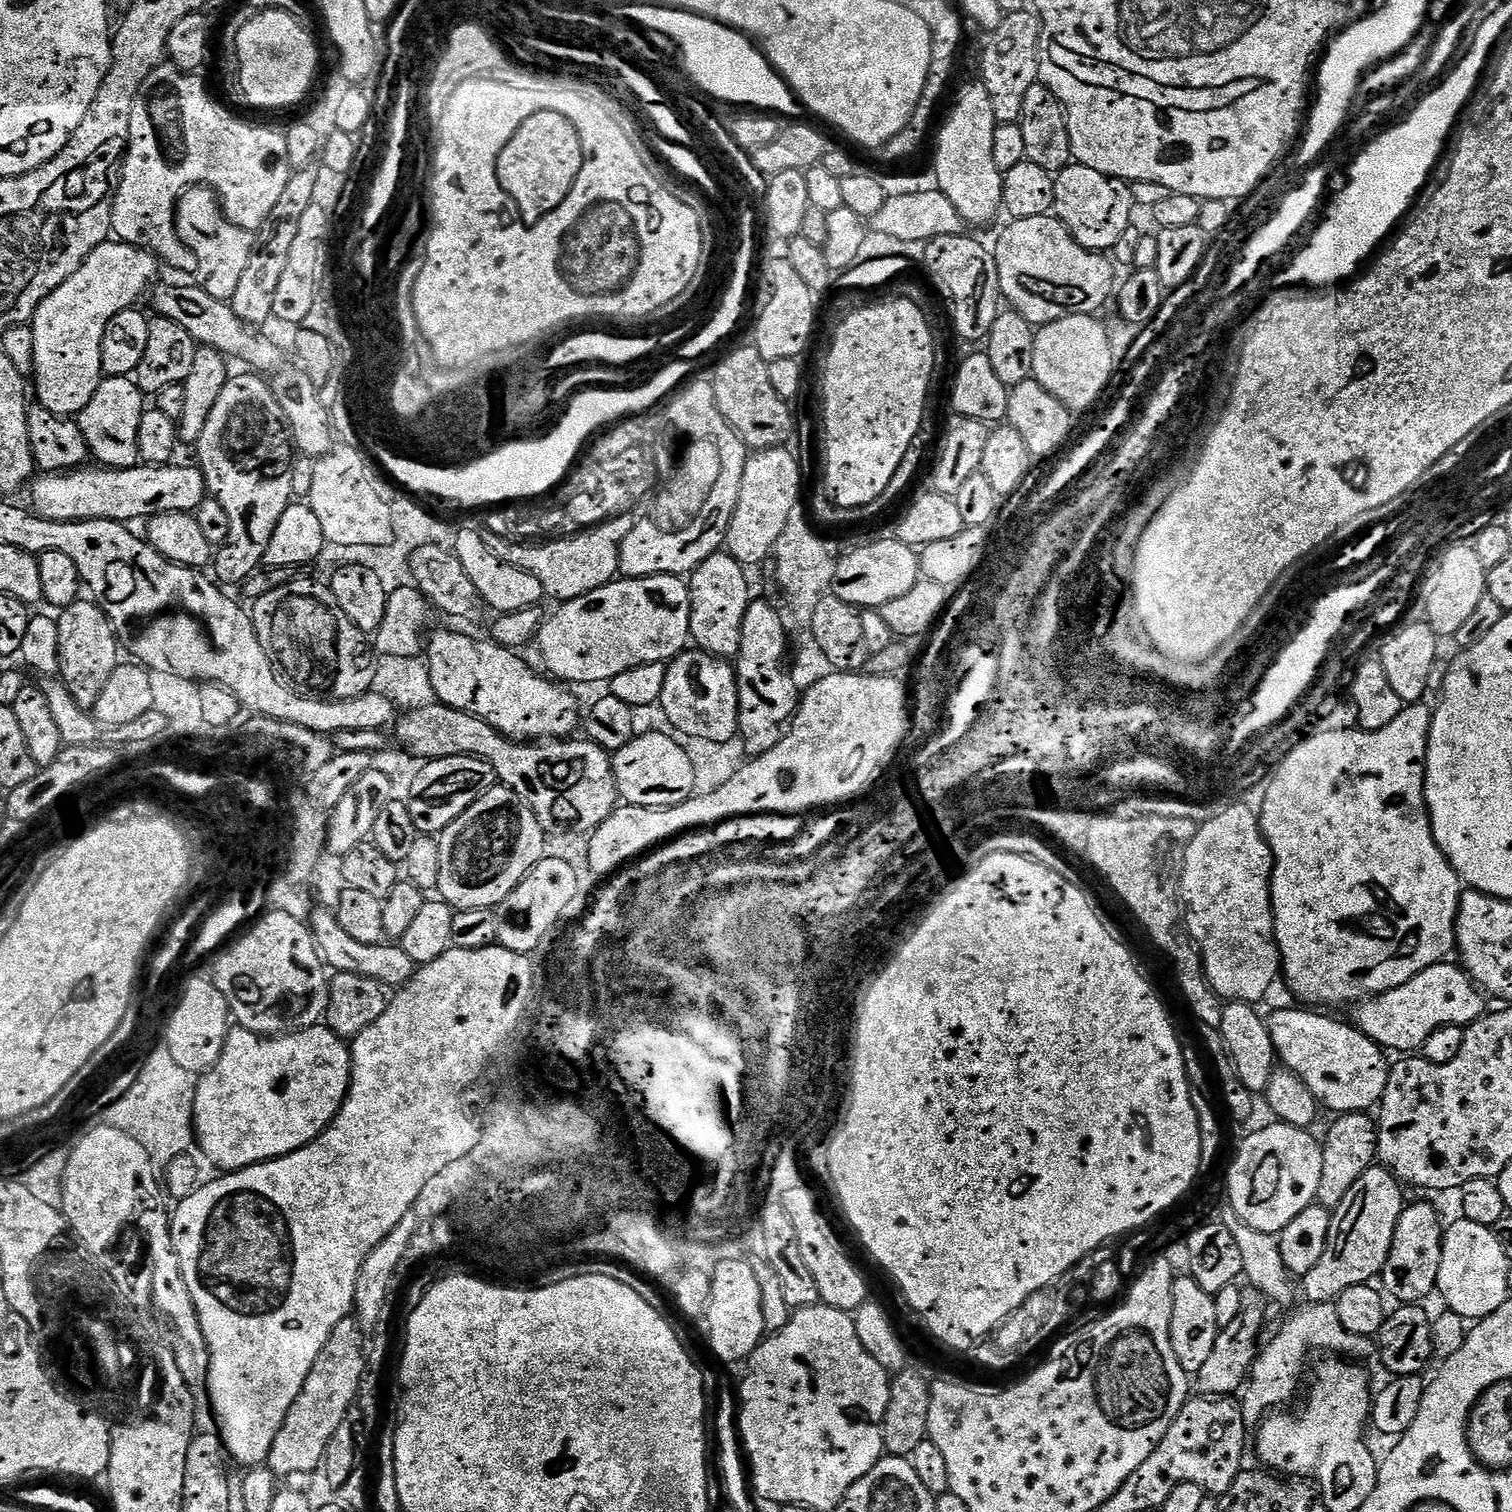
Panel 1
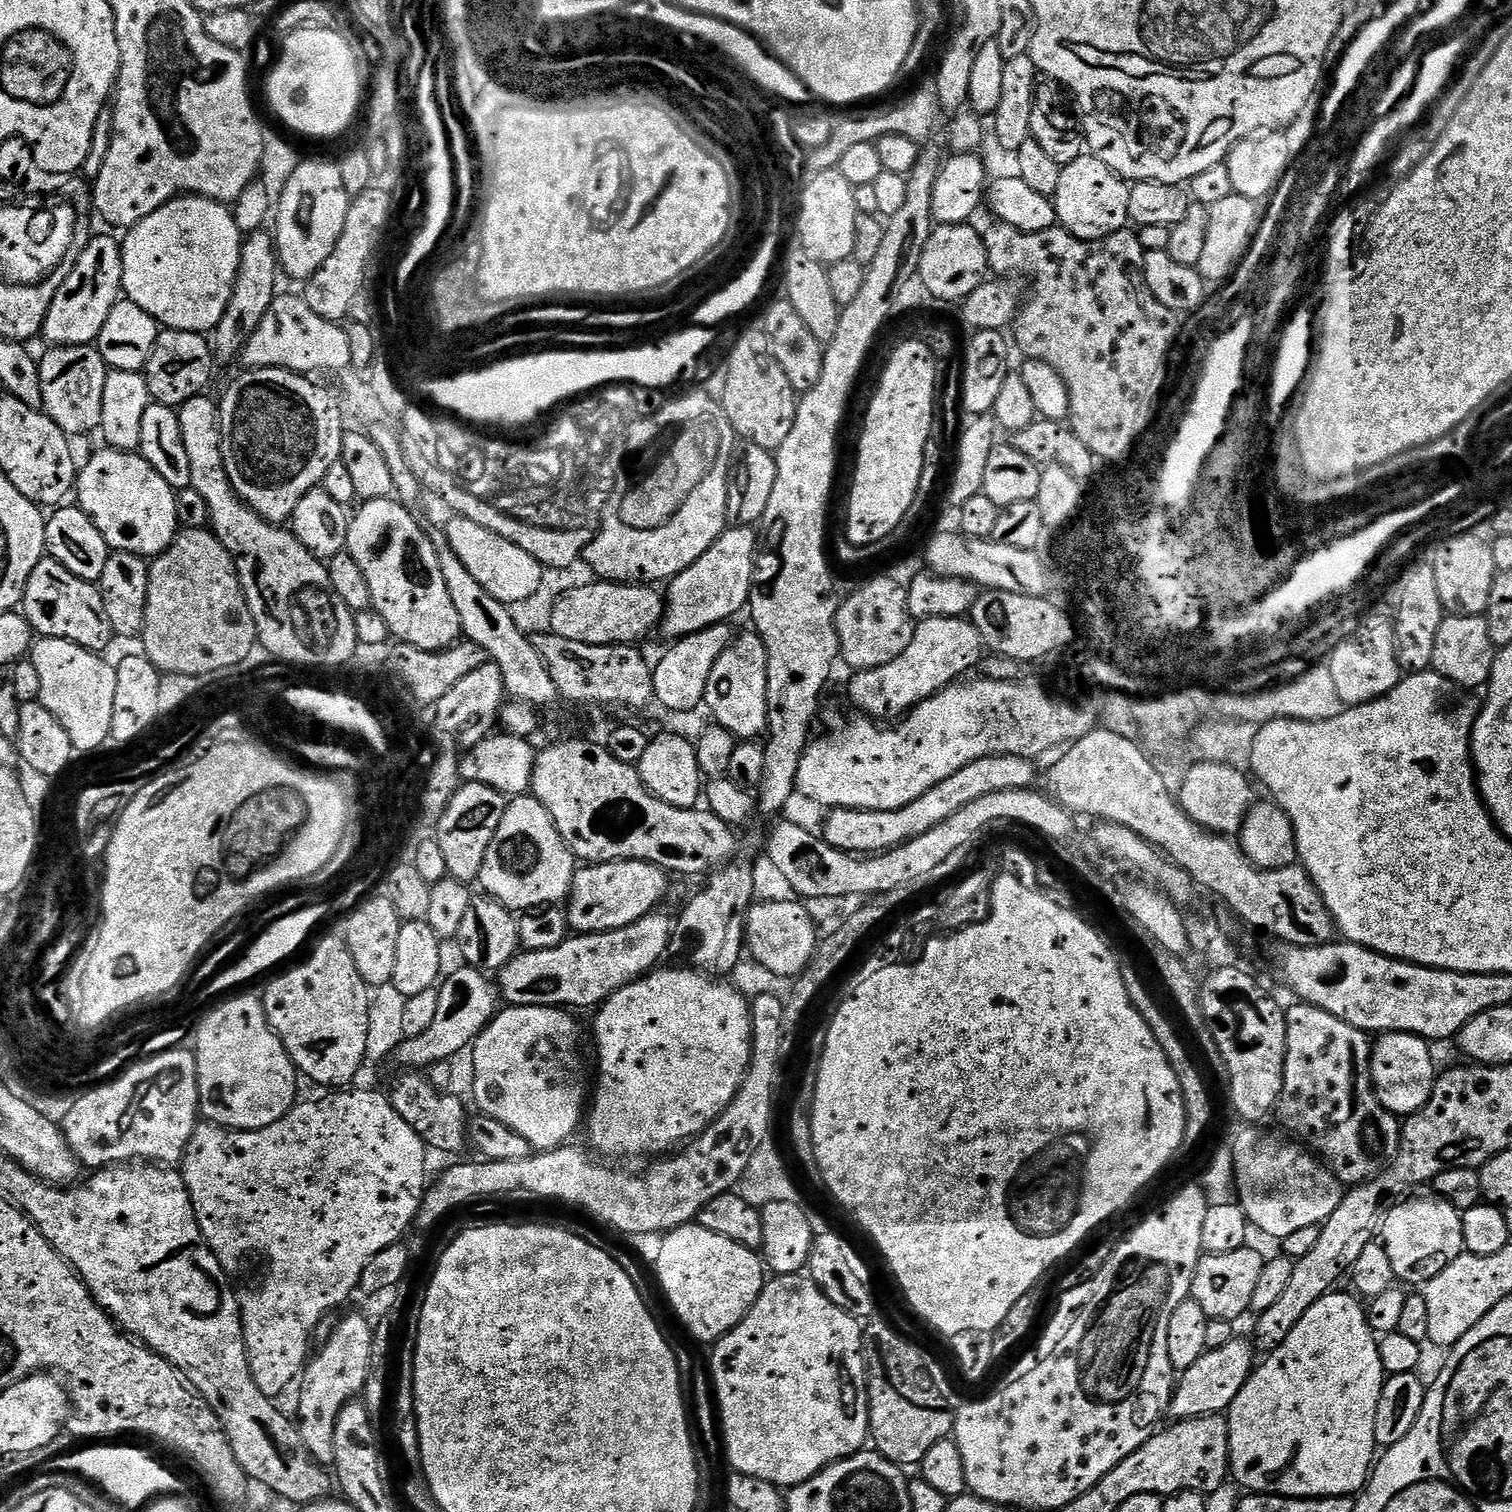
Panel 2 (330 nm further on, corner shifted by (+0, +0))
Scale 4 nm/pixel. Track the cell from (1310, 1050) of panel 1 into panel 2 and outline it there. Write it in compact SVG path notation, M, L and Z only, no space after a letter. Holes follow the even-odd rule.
M1385 1032L1372 1046L1372 1085L1386 1110L1395 1116L1413 1116L1422 1106L1428 1104L1432 1088L1436 1084L1438 1067L1432 1061L1429 1041L1409 1032Z

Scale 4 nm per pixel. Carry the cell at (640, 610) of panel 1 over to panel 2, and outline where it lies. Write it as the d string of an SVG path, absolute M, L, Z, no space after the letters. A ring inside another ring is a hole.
M732 526L722 533L716 541L686 570L682 570L673 576L667 585L666 603L664 606L664 618L662 629L671 638L689 636L695 632L706 630L715 624L723 624L731 621L735 612L745 611L748 604L748 595L752 589L752 575L756 573L756 562L758 559L758 536L751 527Z

